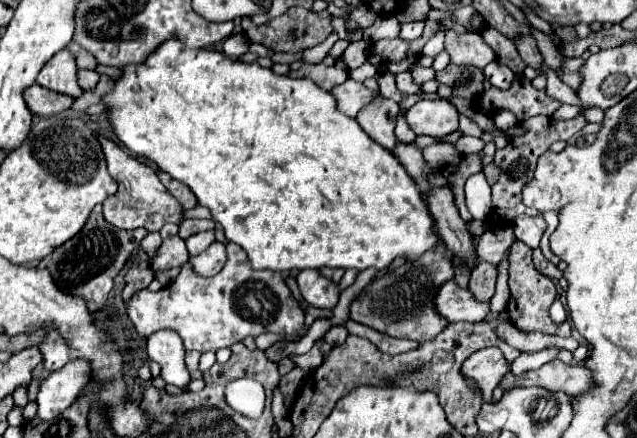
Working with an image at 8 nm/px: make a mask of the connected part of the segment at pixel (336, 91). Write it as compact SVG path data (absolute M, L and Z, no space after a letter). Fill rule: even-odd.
M348 78L345 83L337 85L331 89L333 97L337 99L337 109L349 117L355 117L357 111L367 105L371 99L375 99L377 95L371 93L364 84L357 83L353 79Z

